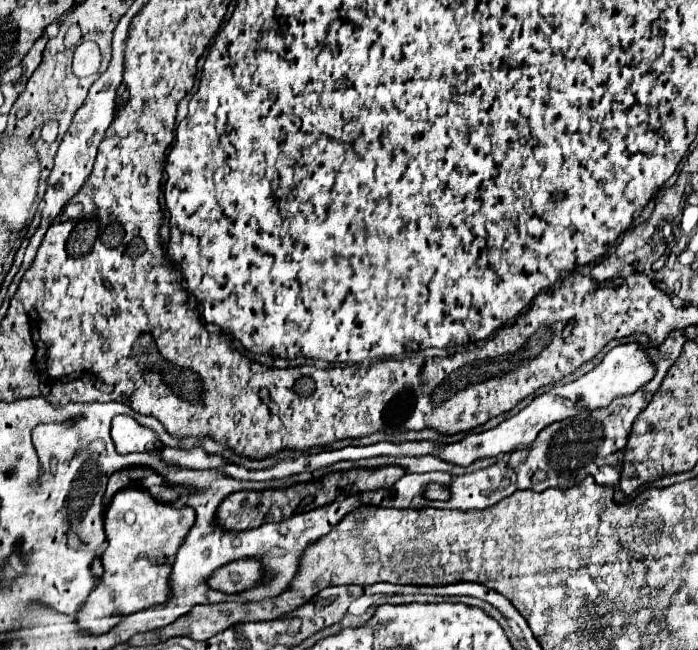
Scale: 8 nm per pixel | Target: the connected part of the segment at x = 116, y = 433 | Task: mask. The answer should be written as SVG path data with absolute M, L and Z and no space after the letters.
M120 415L112 419L112 441L116 445L116 451L122 455L134 453L134 419L122 415L122 425L120 425Z

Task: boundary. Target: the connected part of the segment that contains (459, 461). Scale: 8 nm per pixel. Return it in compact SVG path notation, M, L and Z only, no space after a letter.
M624 343L614 347L612 351L606 353L606 357L602 359L602 363L598 367L594 367L590 373L578 377L576 381L564 383L564 385L554 385L548 393L542 393L538 397L534 397L530 401L530 405L526 405L520 413L504 419L500 425L496 425L494 429L488 431L480 431L480 433L470 433L468 437L464 437L458 443L450 443L450 445L440 445L440 443L388 443L388 441L380 441L368 447L344 447L334 451L334 463L338 461L356 461L356 459L368 459L368 457L380 457L380 455L392 455L392 457L424 457L424 455L434 455L434 457L442 457L444 461L452 463L452 465L470 465L478 459L486 459L486 457L496 457L508 451L514 451L518 445L530 445L534 443L536 435L548 427L554 421L562 421L568 417L574 417L582 411L592 411L592 409L604 409L608 407L616 397L624 397L624 395L632 395L634 391L638 391L640 387L644 387L654 375L654 367L646 355L644 349L640 349L636 343Z

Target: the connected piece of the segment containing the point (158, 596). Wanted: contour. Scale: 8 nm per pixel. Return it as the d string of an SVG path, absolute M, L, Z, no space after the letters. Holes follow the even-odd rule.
M118 491L104 513L108 541L108 549L102 555L104 575L78 609L76 625L86 633L104 633L118 625L122 617L164 603L176 547L182 543L184 533L190 531L192 523L194 511L190 507L180 507L178 511L172 505L156 503L156 499L152 499L146 491ZM154 555L164 555L166 563L154 563Z

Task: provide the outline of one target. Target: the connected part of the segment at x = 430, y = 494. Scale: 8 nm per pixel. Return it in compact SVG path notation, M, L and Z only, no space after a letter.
M432 483L432 485L426 485L424 487L424 495L428 499L440 499L440 501L444 501L444 499L448 499L448 489L444 485Z

